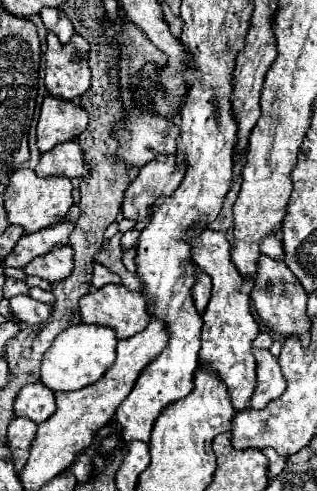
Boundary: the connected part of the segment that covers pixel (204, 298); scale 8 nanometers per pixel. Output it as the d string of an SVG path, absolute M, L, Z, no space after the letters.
M196 267L196 271L198 271L198 281L192 287L192 299L194 299L194 305L196 305L198 313L202 313L202 309L208 305L212 285L210 285L210 277L202 269Z

